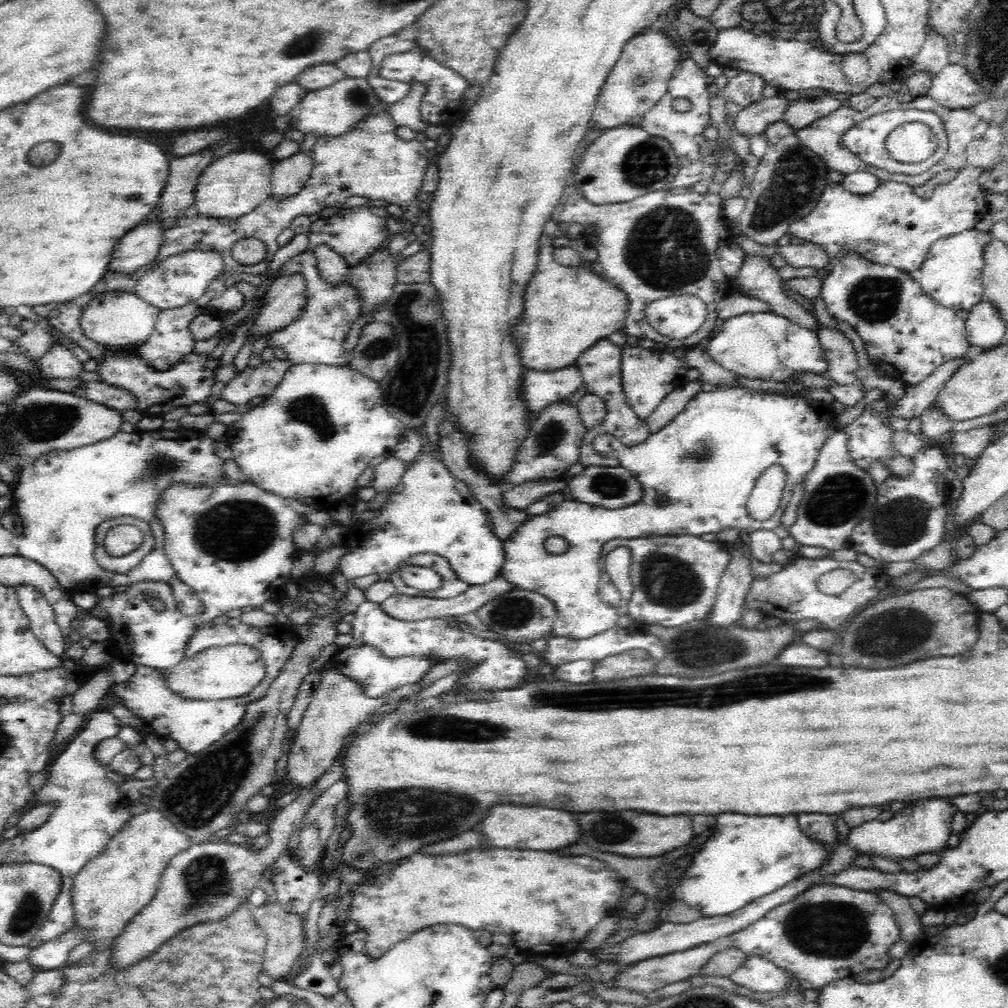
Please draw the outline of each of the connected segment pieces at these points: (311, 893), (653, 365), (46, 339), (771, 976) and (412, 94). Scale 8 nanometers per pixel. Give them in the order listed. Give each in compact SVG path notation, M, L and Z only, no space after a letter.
M282 853L268 873L275 885L277 905L288 913L305 916L324 884L321 873L306 874L294 861L293 854Z
M628 344L621 347L621 377L622 386L630 407L636 412L636 415L643 420L648 419L654 410L662 403L673 390L676 390L686 380L686 372L689 366L686 361L680 360L672 351L660 346L655 348L643 348L636 344Z
M41 317L40 321L33 325L32 329L25 332L20 338L12 340L16 348L20 348L30 360L36 365L46 354L52 343L52 337L48 335L46 327L52 327L49 324L49 317Z
M758 954L748 955L729 978L754 992L780 992L789 983L781 968Z
M412 81L407 95L390 106L390 115L398 126L406 126L421 137L428 124L421 121L421 102L428 90L428 83Z

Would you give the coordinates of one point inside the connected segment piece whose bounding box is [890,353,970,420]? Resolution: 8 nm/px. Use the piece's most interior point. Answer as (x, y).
(919, 397)

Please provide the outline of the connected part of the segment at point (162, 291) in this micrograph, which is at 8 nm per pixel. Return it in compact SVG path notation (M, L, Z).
M190 252L180 253L166 258L154 268L146 271L134 284L133 290L140 298L159 309L176 308L193 303L200 298L212 279L222 268L222 259L212 258L212 252Z

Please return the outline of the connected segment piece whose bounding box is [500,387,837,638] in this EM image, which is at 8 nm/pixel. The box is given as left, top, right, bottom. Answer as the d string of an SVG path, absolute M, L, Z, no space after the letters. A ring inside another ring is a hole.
M731 387L726 389L719 388L712 392L700 391L686 406L685 410L681 414L678 414L678 416L676 416L676 418L674 418L670 424L663 427L662 430L651 433L650 437L645 442L639 443L636 446L626 447L625 445L622 445L622 443L613 435L598 434L598 436L592 440L592 450L594 450L596 454L601 454L606 458L616 457L618 461L620 461L620 465L623 468L630 470L633 473L633 476L640 482L640 484L642 484L642 488L644 488L644 492L646 492L646 496L648 496L648 498L646 498L644 502L638 502L636 506L632 504L632 506L627 507L626 509L616 509L610 511L602 506L590 505L584 502L578 502L574 499L564 500L558 504L556 508L546 513L542 513L540 515L528 515L528 518L526 518L526 520L515 530L515 533L510 536L510 539L503 543L505 559L500 574L504 575L508 581L514 583L516 587L520 589L537 590L554 601L554 604L558 609L558 614L550 632L551 636L556 635L570 638L590 638L600 634L601 632L610 630L611 628L618 626L618 620L620 620L620 618L622 618L624 615L628 614L627 604L630 600L633 588L629 579L629 572L626 572L626 574L628 574L628 578L626 578L624 582L626 582L628 586L618 586L618 590L621 592L620 604L614 608L610 605L604 604L601 601L601 598L597 592L602 559L601 552L602 548L604 547L604 543L614 539L621 541L632 538L640 538L640 536L652 536L652 534L674 534L674 536L678 536L678 534L694 534L694 536L700 536L700 534L706 534L706 532L720 532L720 530L731 528L737 529L740 532L748 532L749 534L752 534L755 530L774 530L782 524L780 518L782 518L782 515L788 506L788 502L792 495L792 489L796 485L804 482L804 480L806 480L806 476L808 476L808 474L815 468L819 450L822 450L822 446L826 444L826 440L828 440L828 437L830 436L830 429L833 427L836 417L837 415L835 414L832 406L824 402L813 400L808 396L788 396L788 394L764 392L762 390L750 389L748 387ZM774 465L780 466L786 472L786 485L784 485L782 498L780 499L778 508L775 510L775 513L766 520L752 518L747 511L747 500L750 491L752 490L754 484L756 484L756 480L758 480L762 472L764 472L766 468L771 468ZM551 536L564 538L564 540L568 542L568 550L566 550L564 554L550 554L550 552L546 550L544 543L546 542L546 539L550 538Z

